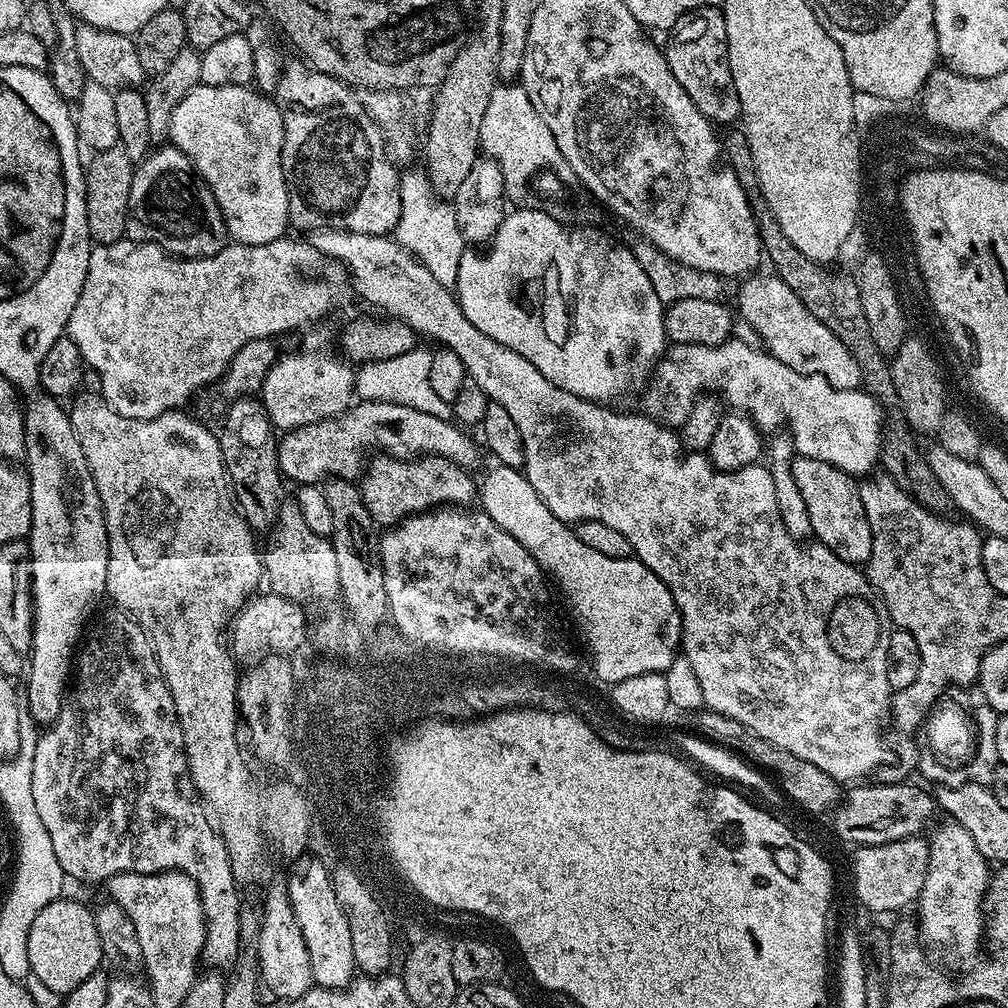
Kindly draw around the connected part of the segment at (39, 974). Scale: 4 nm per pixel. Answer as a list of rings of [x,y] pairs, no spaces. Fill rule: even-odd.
[[[67,898],[50,902],[50,906],[41,910],[38,918],[34,918],[34,926],[30,926],[26,954],[30,958],[30,973],[38,978],[38,982],[61,994],[74,990],[74,986],[86,982],[90,974],[102,968],[104,955],[102,942],[98,940],[95,911]]]

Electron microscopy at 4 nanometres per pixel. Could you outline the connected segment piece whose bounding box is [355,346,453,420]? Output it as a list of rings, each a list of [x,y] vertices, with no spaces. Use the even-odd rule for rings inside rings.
[[[417,346],[406,350],[404,354],[398,354],[392,358],[382,358],[381,360],[363,361],[355,369],[356,374],[356,390],[355,395],[360,400],[377,400],[378,402],[394,402],[402,406],[414,406],[414,410],[422,410],[422,414],[434,414],[434,418],[442,418],[443,420],[452,420],[452,406],[446,402],[442,402],[442,398],[438,398],[438,394],[434,394],[434,390],[430,387],[430,358],[432,352],[424,349],[423,346]]]

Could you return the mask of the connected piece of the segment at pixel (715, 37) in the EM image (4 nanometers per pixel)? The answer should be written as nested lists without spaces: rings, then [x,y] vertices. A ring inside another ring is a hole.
[[[719,7],[696,8],[684,16],[679,16],[670,29],[672,37],[662,51],[670,66],[670,74],[678,78],[678,86],[690,94],[690,102],[712,121],[713,125],[735,125],[740,118],[738,90],[734,90],[734,78],[730,74],[728,61],[728,39],[726,38],[726,18]]]

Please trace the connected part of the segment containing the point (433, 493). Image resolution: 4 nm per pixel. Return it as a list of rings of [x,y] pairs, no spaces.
[[[383,454],[375,459],[367,465],[358,487],[377,525],[396,526],[408,516],[445,506],[468,506],[471,500],[473,503],[477,499],[478,484],[475,479],[472,481],[473,473],[452,460],[441,456],[422,456],[418,462],[409,462]]]

